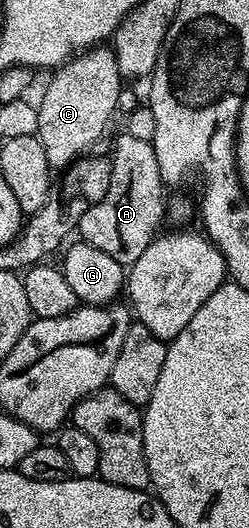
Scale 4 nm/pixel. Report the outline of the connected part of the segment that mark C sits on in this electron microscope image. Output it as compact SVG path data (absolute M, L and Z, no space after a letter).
M93 47L77 52L76 56L64 62L49 77L52 78L49 79L40 101L38 100L36 136L40 138L42 147L46 151L49 165L53 170L64 171L77 158L84 157L91 150L88 148L107 131L108 124L111 123L112 116L116 113L116 104L120 101L122 78L118 71L116 54L108 47Z

